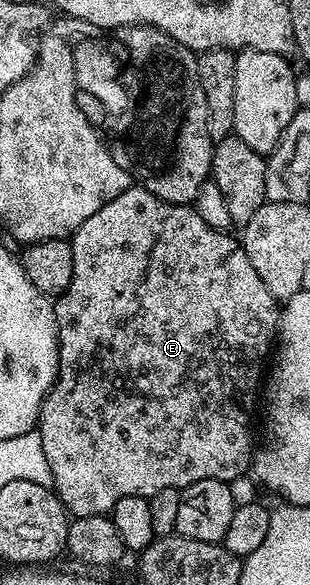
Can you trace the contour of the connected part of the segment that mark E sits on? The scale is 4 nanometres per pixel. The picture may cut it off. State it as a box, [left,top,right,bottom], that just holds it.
[37,185,281,516]

